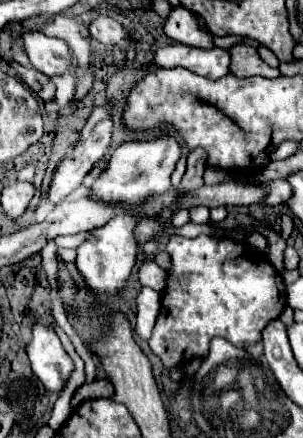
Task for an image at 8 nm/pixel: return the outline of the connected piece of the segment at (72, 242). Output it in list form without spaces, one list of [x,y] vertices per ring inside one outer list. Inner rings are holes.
[[[87,232],[85,234],[75,234],[75,236],[63,236],[63,238],[55,238],[55,244],[59,248],[77,248],[81,246],[81,242],[85,242]]]

